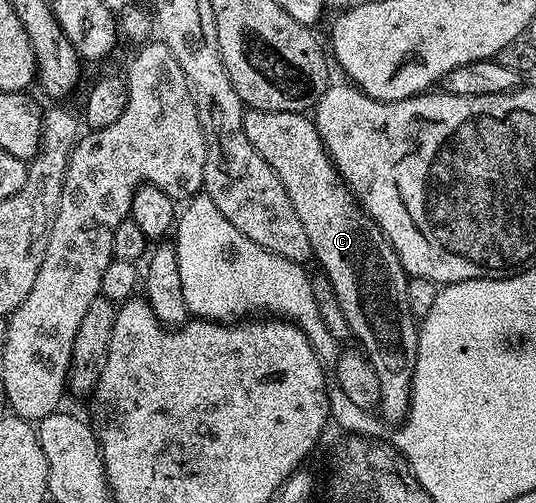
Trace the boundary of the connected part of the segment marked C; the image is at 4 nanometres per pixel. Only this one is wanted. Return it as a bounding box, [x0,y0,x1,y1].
[244,110,418,421]

